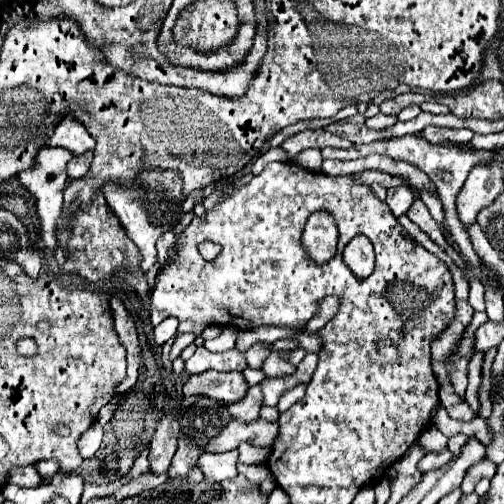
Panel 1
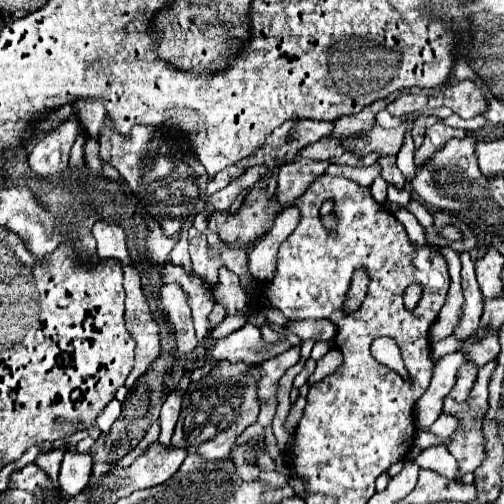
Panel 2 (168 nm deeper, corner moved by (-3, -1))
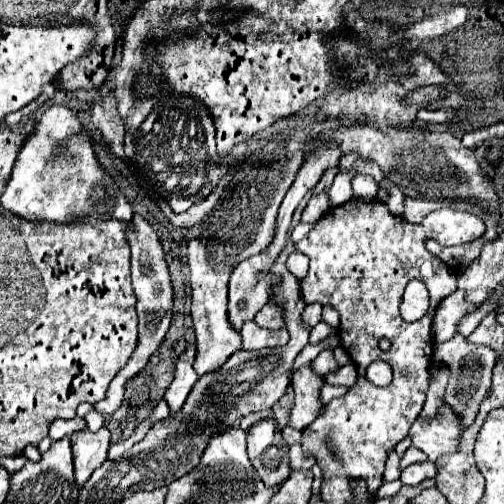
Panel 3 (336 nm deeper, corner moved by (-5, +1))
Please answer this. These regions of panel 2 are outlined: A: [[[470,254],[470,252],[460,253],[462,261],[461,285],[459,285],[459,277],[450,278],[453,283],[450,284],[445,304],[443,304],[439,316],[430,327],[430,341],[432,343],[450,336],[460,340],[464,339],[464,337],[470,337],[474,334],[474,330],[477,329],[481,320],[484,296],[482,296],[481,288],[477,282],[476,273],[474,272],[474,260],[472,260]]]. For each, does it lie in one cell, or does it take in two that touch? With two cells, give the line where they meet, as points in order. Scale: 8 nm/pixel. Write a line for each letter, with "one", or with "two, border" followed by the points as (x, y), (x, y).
A: two, border (461, 285), (463, 302), (460, 306), (459, 321), (455, 325), (451, 333), (452, 335)

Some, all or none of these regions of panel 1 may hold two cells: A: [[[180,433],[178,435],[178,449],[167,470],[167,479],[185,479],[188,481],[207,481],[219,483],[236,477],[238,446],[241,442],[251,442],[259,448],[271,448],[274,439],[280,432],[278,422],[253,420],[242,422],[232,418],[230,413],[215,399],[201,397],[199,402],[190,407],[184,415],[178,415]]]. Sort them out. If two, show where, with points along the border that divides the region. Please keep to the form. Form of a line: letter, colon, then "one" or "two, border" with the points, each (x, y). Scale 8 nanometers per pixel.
A: two, border (237, 449), (225, 452), (204, 451), (196, 459), (196, 467), (202, 479)

